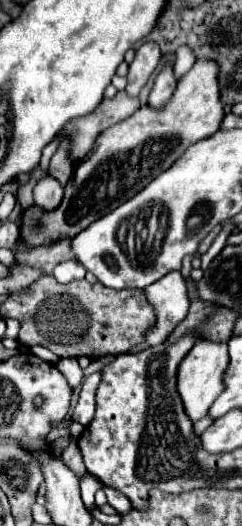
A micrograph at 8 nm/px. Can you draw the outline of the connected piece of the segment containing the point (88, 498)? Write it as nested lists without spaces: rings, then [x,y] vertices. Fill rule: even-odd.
[[[84,478],[84,480],[80,482],[80,488],[82,488],[82,500],[84,500],[84,504],[86,504],[88,510],[94,510],[94,508],[96,508],[94,494],[96,494],[98,488],[102,488],[102,484],[98,486],[96,482],[98,482],[96,478]]]

